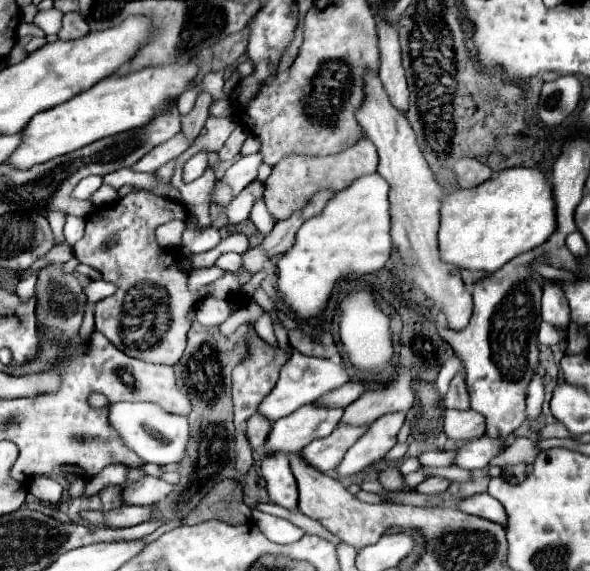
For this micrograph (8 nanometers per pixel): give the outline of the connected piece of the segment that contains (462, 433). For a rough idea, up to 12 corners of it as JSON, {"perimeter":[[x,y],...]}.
{"perimeter":[[445,410],[443,432],[451,440],[485,434],[475,410]]}

